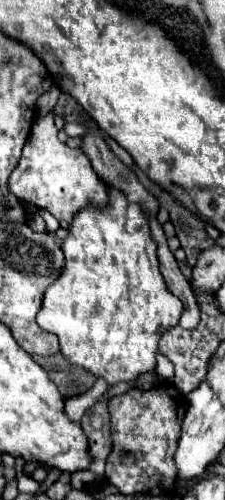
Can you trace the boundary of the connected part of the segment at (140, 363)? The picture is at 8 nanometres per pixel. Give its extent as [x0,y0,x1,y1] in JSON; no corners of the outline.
[37,190,183,386]

